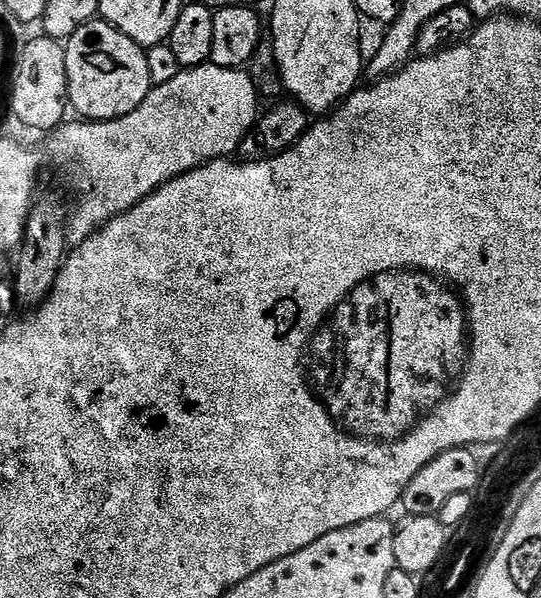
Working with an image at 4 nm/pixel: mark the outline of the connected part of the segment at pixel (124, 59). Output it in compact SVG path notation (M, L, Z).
M105 20L85 22L71 38L65 39L68 68L69 105L79 119L107 122L128 116L149 96L152 83L148 76L146 50L124 32Z

